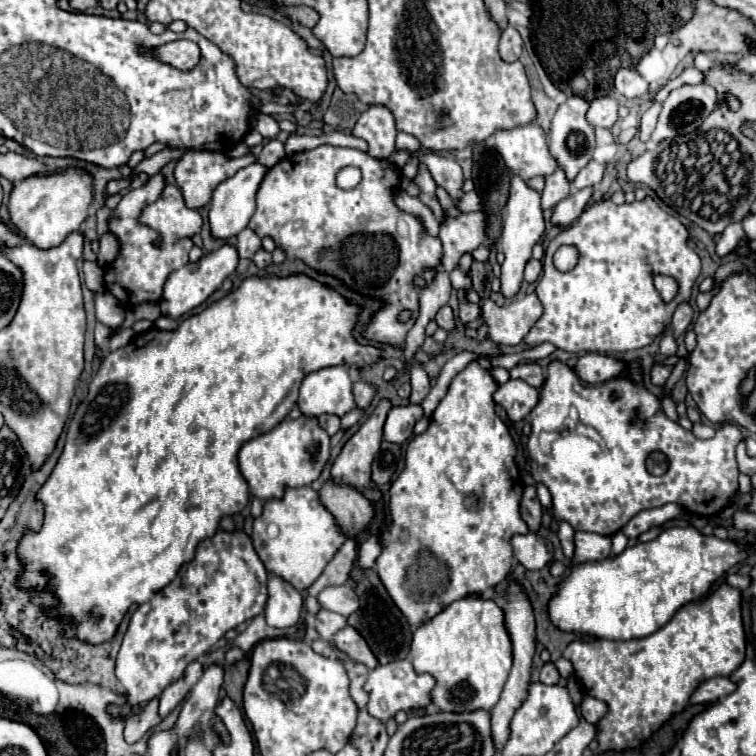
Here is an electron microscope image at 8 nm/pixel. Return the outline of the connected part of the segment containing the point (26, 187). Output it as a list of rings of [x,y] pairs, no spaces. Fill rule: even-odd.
[[[86,168],[54,170],[54,176],[30,176],[30,180],[22,180],[10,192],[12,224],[38,248],[58,246],[70,232],[80,230],[88,218],[88,208],[94,200],[92,188],[94,176]]]

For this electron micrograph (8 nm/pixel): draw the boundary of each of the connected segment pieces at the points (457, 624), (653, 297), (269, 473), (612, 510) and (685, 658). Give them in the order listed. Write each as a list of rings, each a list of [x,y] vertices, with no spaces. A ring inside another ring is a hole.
[[[470,594],[452,602],[434,618],[416,628],[410,646],[410,662],[418,674],[428,672],[436,678],[436,688],[432,690],[432,702],[436,708],[446,712],[468,712],[476,708],[490,710],[498,702],[498,696],[506,684],[506,676],[512,668],[512,640],[506,630],[504,610],[494,600],[482,598],[478,594]]]
[[[650,196],[644,200],[634,200],[632,204],[614,204],[612,200],[598,200],[588,206],[576,224],[564,228],[546,248],[544,254],[544,272],[536,284],[536,294],[544,304],[544,314],[530,328],[524,342],[536,346],[542,342],[552,342],[556,348],[566,352],[600,352],[600,354],[618,354],[626,350],[636,350],[648,346],[658,334],[662,334],[662,324],[672,322],[672,314],[678,304],[686,302],[692,294],[692,286],[700,276],[700,258],[688,246],[688,230],[674,216],[664,212]],[[560,246],[576,246],[580,252],[578,264],[574,270],[562,274],[554,268],[552,256]],[[654,274],[666,274],[678,280],[680,290],[672,302],[664,302],[654,288]]]
[[[300,416],[298,420],[284,420],[268,434],[260,434],[248,440],[240,452],[240,472],[246,478],[252,496],[270,500],[270,496],[282,496],[282,488],[300,488],[312,484],[324,464],[330,458],[330,436],[318,426],[316,418]]]
[[[554,360],[546,368],[546,380],[540,388],[540,400],[530,412],[530,424],[532,434],[528,452],[532,460],[532,476],[536,482],[548,486],[554,518],[570,522],[574,530],[612,536],[638,512],[668,502],[680,502],[686,510],[700,516],[714,516],[738,490],[740,472],[734,450],[738,442],[744,440],[738,426],[722,424],[714,438],[698,440],[692,432],[660,412],[660,400],[652,392],[638,388],[628,380],[584,386],[566,362]],[[612,394],[618,394],[618,398],[614,400]],[[570,406],[576,406],[580,420],[596,428],[604,438],[602,458],[594,460],[594,468],[582,472],[560,470],[560,464],[554,464],[550,455],[538,448],[538,434],[548,430],[548,420],[564,420]],[[636,410],[644,424],[632,426],[630,418]]]
[[[722,582],[716,586],[706,598],[698,602],[690,602],[682,606],[672,620],[656,630],[654,634],[638,640],[574,640],[566,646],[564,658],[568,658],[576,670],[576,676],[582,680],[582,686],[586,682],[586,694],[594,696],[608,704],[608,712],[602,720],[598,720],[598,746],[600,752],[624,752],[638,748],[642,742],[646,742],[656,730],[660,730],[674,714],[682,712],[688,704],[690,692],[702,684],[702,680],[714,678],[714,676],[730,676],[738,664],[742,664],[746,654],[746,640],[744,640],[744,628],[742,628],[742,614],[740,614],[740,590],[728,586]]]

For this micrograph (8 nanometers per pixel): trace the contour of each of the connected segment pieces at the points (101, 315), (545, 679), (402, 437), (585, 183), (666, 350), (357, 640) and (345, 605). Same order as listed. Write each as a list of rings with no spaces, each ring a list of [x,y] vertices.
[[[102,292],[96,296],[96,318],[110,328],[118,328],[124,322],[124,308],[110,292]]]
[[[546,662],[546,664],[542,666],[542,670],[540,670],[540,682],[542,682],[542,684],[556,684],[558,678],[560,678],[560,674],[558,674],[554,662]]]
[[[420,404],[394,406],[388,412],[388,420],[384,424],[384,440],[402,444],[414,434],[414,424],[424,416]]]
[[[590,160],[588,166],[582,168],[582,170],[578,172],[578,176],[572,180],[572,186],[574,186],[576,190],[588,188],[588,186],[596,186],[596,184],[600,184],[602,174],[604,174],[604,166],[598,164],[598,162],[594,162],[594,160]]]
[[[666,328],[664,336],[662,336],[662,340],[660,340],[660,352],[662,352],[664,356],[672,356],[672,354],[676,352],[676,340],[672,338],[672,330],[670,330],[670,328]]]
[[[346,626],[344,630],[340,630],[334,636],[334,644],[342,652],[346,652],[352,660],[364,664],[370,670],[374,670],[378,666],[378,660],[374,660],[374,652],[370,652],[370,646],[366,644],[364,636],[358,636],[358,632],[354,632],[354,628]]]
[[[348,584],[324,588],[318,594],[318,600],[320,600],[322,608],[344,614],[344,616],[350,616],[358,610],[358,596],[354,596],[354,590]]]

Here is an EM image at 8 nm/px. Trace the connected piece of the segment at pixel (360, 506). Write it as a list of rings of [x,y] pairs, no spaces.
[[[334,480],[324,482],[320,502],[334,514],[348,536],[360,532],[374,518],[374,506],[362,492],[346,484],[336,484]]]

